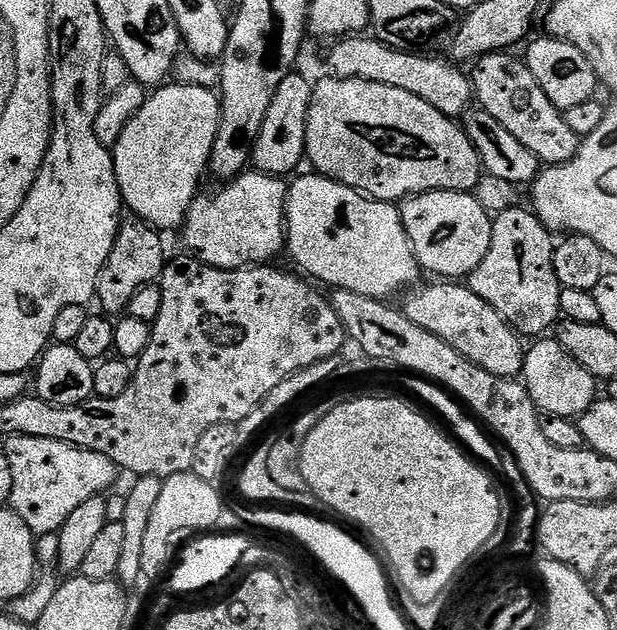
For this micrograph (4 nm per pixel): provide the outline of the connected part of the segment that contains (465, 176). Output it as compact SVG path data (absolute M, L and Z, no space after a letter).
M332 75L315 82L309 105L308 128L305 129L307 160L317 174L348 185L367 198L383 201L405 201L412 195L429 191L473 192L484 178L482 162L468 141L465 130L451 116L440 113L428 101L420 101L416 93L392 89L363 79L339 79Z

